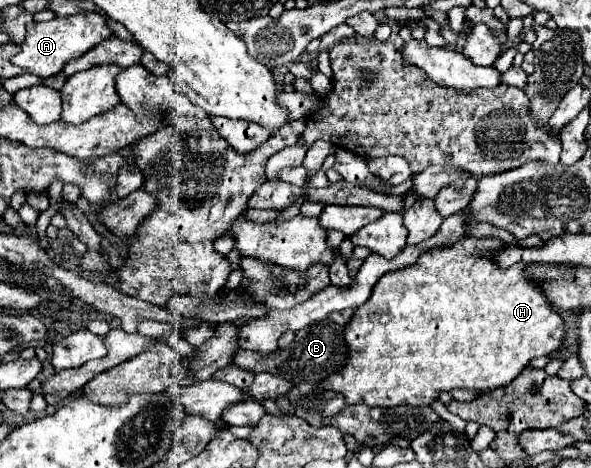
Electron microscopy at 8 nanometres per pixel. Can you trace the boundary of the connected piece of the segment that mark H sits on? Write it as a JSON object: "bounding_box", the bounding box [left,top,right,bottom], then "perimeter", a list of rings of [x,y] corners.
{"bounding_box":[322,237,564,407],"perimeter":[[[462,237],[460,241],[456,241],[452,247],[438,247],[434,251],[424,253],[416,265],[394,271],[394,273],[386,273],[372,291],[372,297],[366,301],[366,305],[358,307],[350,319],[350,323],[344,329],[344,339],[346,339],[346,347],[348,347],[348,359],[346,359],[346,367],[342,367],[342,371],[336,371],[334,375],[326,377],[322,381],[324,389],[332,389],[334,393],[342,393],[346,405],[354,405],[354,403],[364,403],[368,407],[396,407],[396,405],[430,405],[438,399],[438,395],[442,391],[452,391],[452,389],[496,389],[502,385],[508,385],[534,357],[542,357],[548,355],[552,351],[556,351],[562,345],[562,337],[564,337],[564,323],[562,317],[552,311],[550,303],[546,301],[544,293],[540,291],[540,287],[526,273],[526,265],[516,265],[510,269],[500,269],[496,267],[494,261],[490,261],[484,253],[496,247],[504,247],[504,243],[500,239],[476,239],[476,237]]]}

